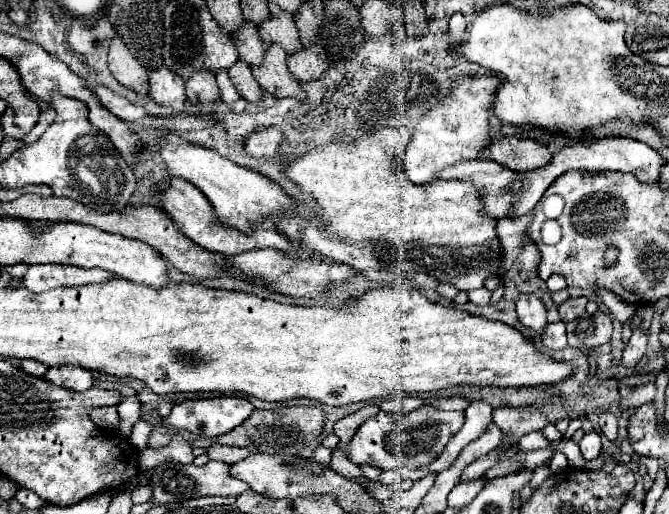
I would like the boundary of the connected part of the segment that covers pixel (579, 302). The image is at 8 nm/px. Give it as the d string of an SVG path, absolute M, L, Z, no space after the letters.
M579 296L579 298L569 298L565 300L561 306L559 306L559 316L563 322L569 322L577 316L581 316L585 312L585 304L587 304L587 298Z

